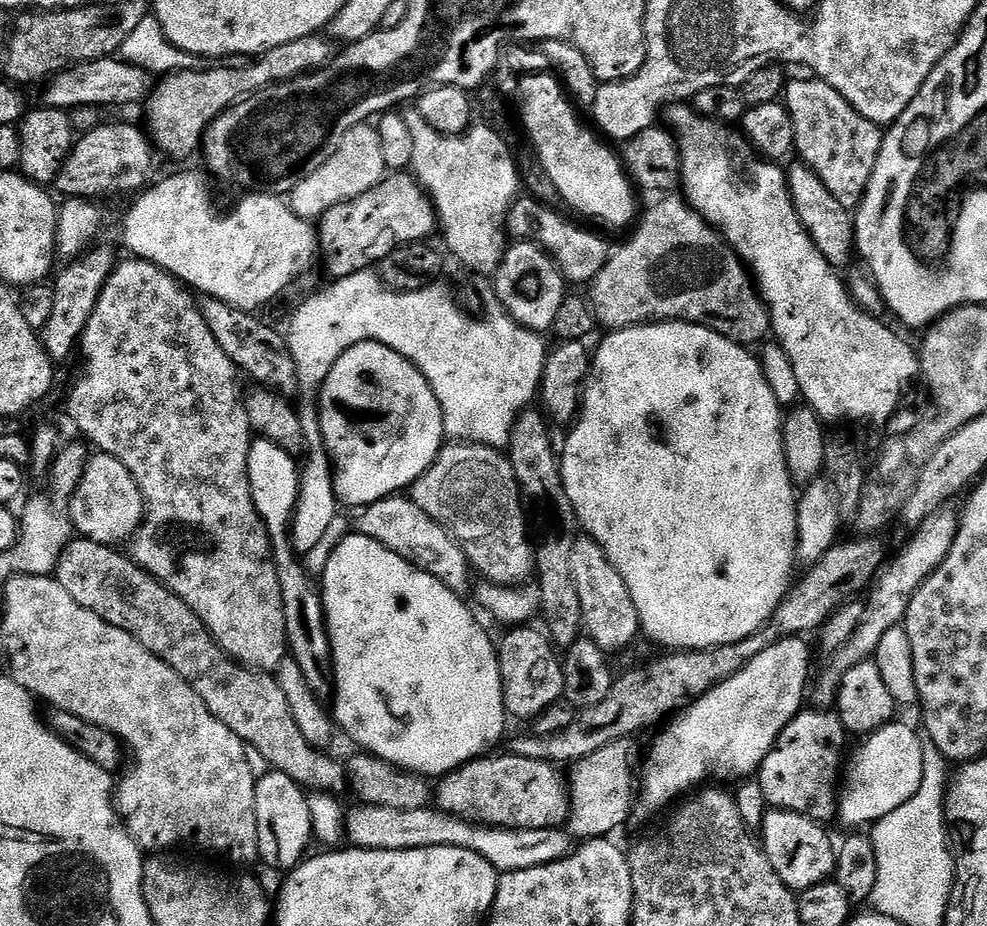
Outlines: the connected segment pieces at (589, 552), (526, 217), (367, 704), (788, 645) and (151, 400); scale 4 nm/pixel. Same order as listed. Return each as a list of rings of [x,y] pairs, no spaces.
[[[587,534],[577,535],[572,541],[570,550],[570,574],[574,574],[574,586],[578,590],[578,602],[582,602],[583,631],[587,639],[593,640],[606,654],[620,652],[635,642],[641,635],[638,610],[634,606],[634,598],[630,598],[630,590],[626,590],[626,582],[622,582],[622,574],[614,570],[610,558]]]
[[[517,199],[512,205],[512,211],[508,213],[507,235],[516,236],[512,238],[520,242],[527,240],[527,243],[540,245],[552,257],[552,261],[560,270],[560,275],[569,285],[591,285],[602,270],[602,266],[606,266],[608,261],[610,247],[608,248],[607,242],[602,237],[595,236],[594,233],[587,232],[576,224],[571,224],[566,217],[543,208],[538,201],[524,199]]]
[[[349,534],[344,537],[341,544],[330,554],[328,563],[326,564],[325,572],[322,575],[322,603],[324,606],[324,623],[328,629],[328,642],[332,645],[332,672],[334,673],[334,701],[336,700],[336,714],[334,712],[334,720],[338,725],[339,731],[345,732],[354,743],[357,744],[357,749],[363,750],[369,756],[377,756],[380,760],[385,760],[394,765],[395,768],[403,768],[406,772],[414,772],[417,776],[425,778],[439,778],[447,776],[448,773],[461,768],[463,764],[470,763],[471,760],[479,760],[491,753],[492,748],[504,736],[504,720],[506,721],[506,713],[504,711],[504,687],[502,686],[502,678],[500,677],[500,658],[498,655],[497,645],[492,644],[492,640],[488,637],[488,632],[482,625],[476,621],[474,613],[468,609],[468,604],[464,601],[465,597],[461,593],[450,590],[450,586],[446,586],[437,576],[432,576],[429,572],[424,572],[421,568],[415,568],[413,564],[409,564],[407,560],[403,560],[398,554],[394,554],[386,546],[382,546],[378,542],[374,542],[370,538],[359,534]]]
[[[787,636],[782,642],[762,650],[762,654],[754,658],[754,662],[750,662],[742,670],[738,670],[738,674],[726,678],[726,682],[714,686],[706,694],[692,701],[687,708],[675,713],[659,729],[661,732],[656,745],[649,752],[647,749],[642,779],[638,784],[639,811],[641,808],[646,815],[652,816],[655,812],[662,811],[664,807],[667,809],[673,802],[679,801],[685,794],[709,782],[724,782],[720,780],[740,782],[759,773],[760,764],[769,750],[775,746],[784,727],[805,707],[806,693],[810,688],[808,667],[812,664],[812,656],[808,653],[806,641],[807,639],[799,636]]]
[[[128,258],[125,264],[124,261],[117,263],[110,274],[94,306],[94,314],[90,314],[90,322],[86,322],[86,330],[80,337],[78,348],[81,353],[84,351],[84,373],[77,378],[76,385],[68,396],[68,412],[72,415],[73,422],[80,427],[81,434],[85,436],[83,439],[103,455],[118,458],[118,462],[122,462],[122,466],[126,466],[126,470],[130,470],[130,474],[138,482],[138,490],[142,490],[146,511],[144,523],[130,541],[132,559],[139,568],[146,569],[157,582],[165,584],[175,596],[182,598],[182,602],[186,602],[186,606],[190,606],[194,614],[198,614],[200,621],[208,628],[208,633],[216,640],[216,645],[231,660],[243,664],[253,672],[275,673],[285,663],[284,656],[286,660],[290,652],[288,627],[284,621],[282,586],[278,582],[276,561],[272,559],[272,540],[268,537],[266,526],[254,506],[250,490],[248,459],[254,433],[243,401],[246,388],[240,385],[240,369],[234,366],[234,362],[230,362],[230,358],[226,358],[226,350],[218,346],[218,338],[214,338],[214,334],[210,332],[210,326],[206,324],[197,297],[165,268],[159,268],[148,260]]]

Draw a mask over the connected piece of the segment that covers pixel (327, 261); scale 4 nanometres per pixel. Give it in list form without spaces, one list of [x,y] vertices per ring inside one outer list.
[[[392,174],[375,188],[370,188],[361,196],[354,196],[351,200],[334,206],[320,217],[318,239],[322,253],[322,264],[328,267],[329,277],[332,278],[366,272],[375,269],[380,261],[387,258],[396,248],[427,241],[429,239],[427,236],[432,231],[435,233],[437,228],[436,207],[433,206],[428,193],[416,183],[411,175]]]

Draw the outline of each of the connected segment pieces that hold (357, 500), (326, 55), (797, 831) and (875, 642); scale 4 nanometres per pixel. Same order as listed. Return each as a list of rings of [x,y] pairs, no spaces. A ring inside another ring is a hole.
[[[367,340],[350,350],[346,350],[340,355],[338,362],[334,362],[326,382],[320,387],[318,393],[318,411],[320,413],[320,429],[324,439],[324,449],[327,450],[328,458],[332,461],[336,477],[336,499],[341,505],[349,504],[350,507],[356,508],[355,510],[363,510],[374,502],[385,500],[387,496],[394,496],[411,489],[412,483],[419,476],[426,475],[428,468],[438,458],[441,448],[446,443],[442,410],[438,406],[438,398],[434,398],[434,390],[430,390],[424,375],[410,361],[402,358],[402,354],[398,354],[394,350],[390,350],[373,340]]]
[[[317,34],[286,42],[286,46],[276,46],[274,50],[253,59],[245,69],[221,66],[212,69],[209,67],[203,71],[181,71],[165,75],[153,87],[146,101],[147,135],[163,155],[165,152],[172,160],[188,160],[195,152],[197,155],[201,151],[208,127],[226,109],[270,86],[299,76],[307,76],[309,72],[319,72],[320,69],[328,67],[334,59],[332,47],[334,44],[331,39]]]
[[[768,810],[764,816],[762,825],[762,847],[770,866],[782,878],[782,882],[793,892],[799,894],[807,890],[810,886],[818,886],[825,883],[835,873],[837,849],[832,846],[832,840],[828,837],[828,832],[823,823],[811,820],[808,816],[803,816],[797,812],[782,812],[779,810]]]
[[[952,506],[940,508],[930,518],[926,518],[926,522],[920,524],[919,528],[911,533],[912,537],[909,538],[908,545],[893,560],[891,557],[891,560],[884,566],[879,575],[877,575],[870,591],[867,593],[862,622],[858,626],[858,630],[854,630],[854,634],[850,636],[850,642],[846,642],[846,646],[842,646],[829,659],[832,661],[829,662],[828,669],[817,680],[815,677],[814,683],[811,685],[810,700],[813,705],[825,710],[831,709],[835,705],[836,694],[840,690],[840,683],[846,672],[862,662],[873,659],[878,646],[882,642],[882,638],[886,638],[886,630],[898,628],[903,625],[904,615],[914,598],[914,594],[922,586],[922,582],[929,580],[934,574],[934,570],[938,570],[938,566],[942,566],[946,554],[950,554],[950,546],[954,546],[954,542],[956,541],[956,526],[958,523],[958,512],[957,509],[954,509],[955,507]]]

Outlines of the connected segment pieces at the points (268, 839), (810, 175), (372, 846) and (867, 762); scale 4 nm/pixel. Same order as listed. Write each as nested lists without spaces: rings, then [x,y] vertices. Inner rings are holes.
[[[271,770],[256,782],[256,821],[260,860],[272,868],[291,870],[305,859],[308,843],[313,843],[309,797],[305,789],[281,772]]]
[[[803,162],[795,163],[787,165],[786,168],[788,193],[794,202],[794,210],[802,226],[808,231],[814,246],[818,246],[822,258],[826,258],[831,268],[843,270],[851,262],[852,256],[854,260],[856,252],[856,226],[853,213],[846,206],[842,206],[842,202],[838,202],[838,198],[834,198],[830,190],[826,190],[822,178],[818,178],[814,169]]]
[[[356,806],[344,817],[344,834],[353,848],[366,850],[418,850],[419,848],[461,848],[470,850],[494,865],[497,873],[530,870],[534,866],[553,864],[573,851],[574,840],[560,828],[518,830],[490,828],[487,824],[472,824],[441,812],[435,806],[422,810],[390,810]]]
[[[893,722],[878,731],[871,733],[867,740],[846,764],[844,777],[840,786],[837,801],[837,815],[848,826],[860,828],[862,824],[870,826],[884,820],[886,814],[893,813],[899,806],[904,805],[918,792],[922,782],[924,745],[923,739],[917,732],[906,724]]]

